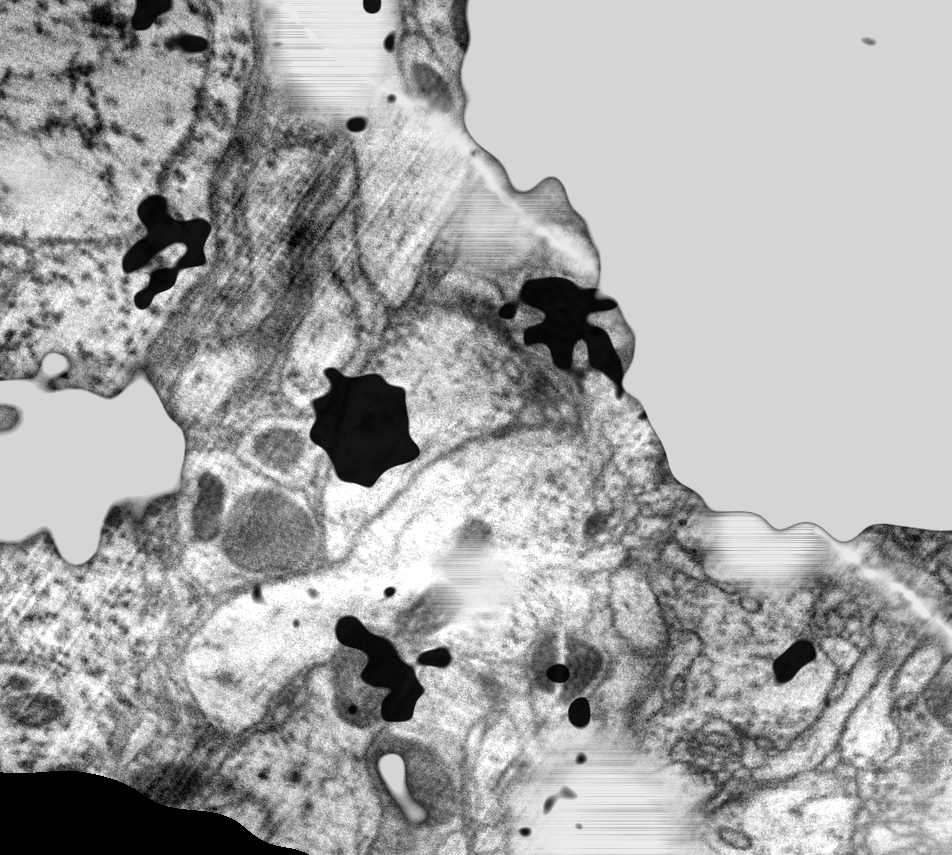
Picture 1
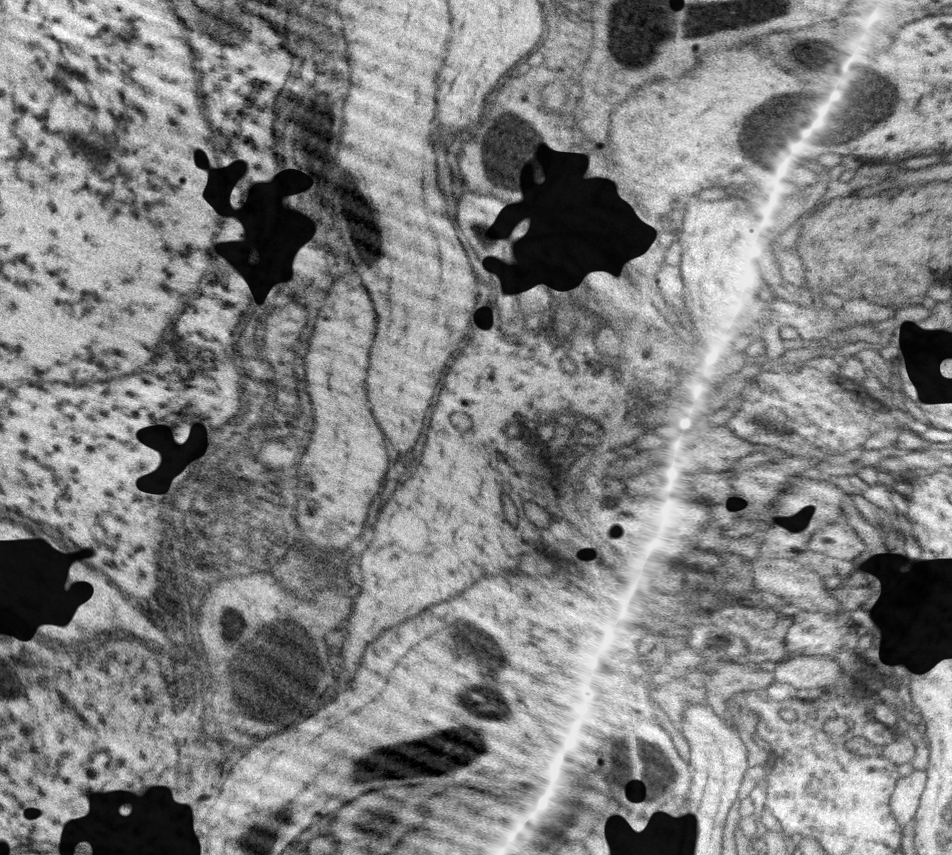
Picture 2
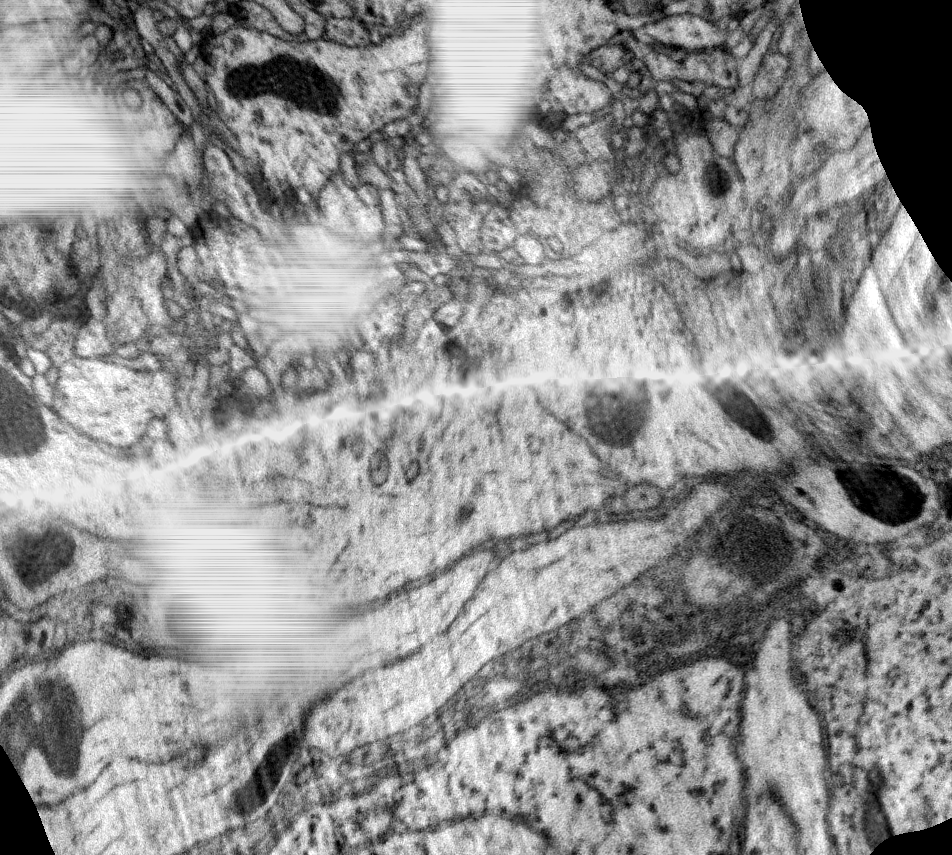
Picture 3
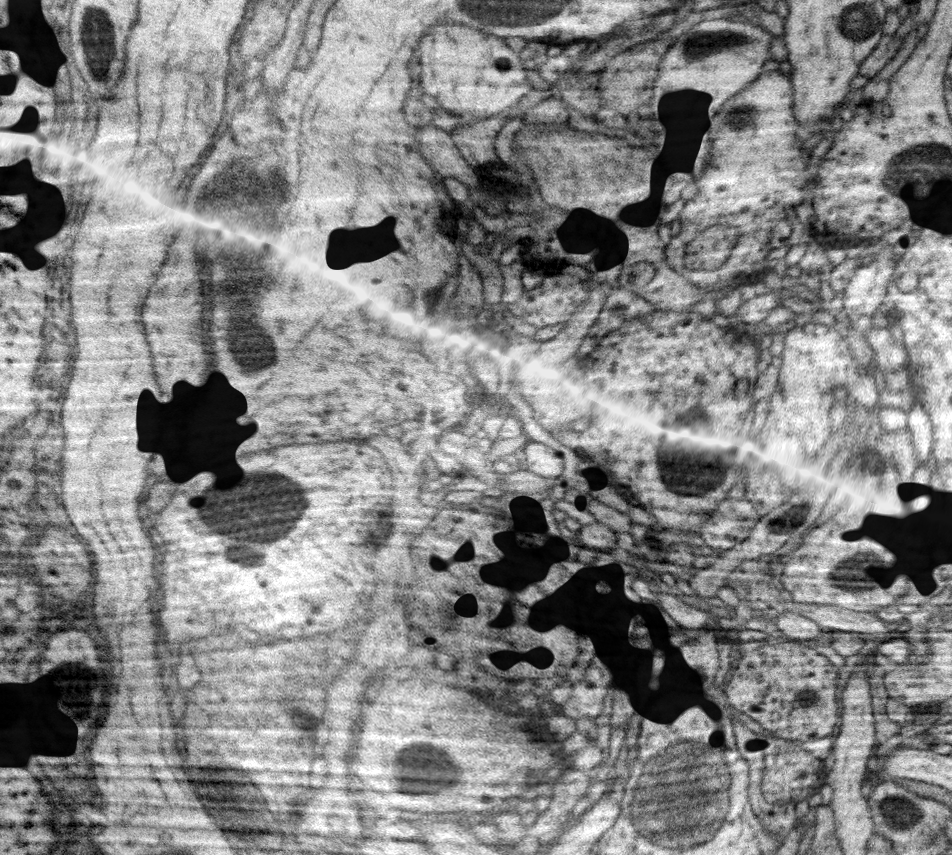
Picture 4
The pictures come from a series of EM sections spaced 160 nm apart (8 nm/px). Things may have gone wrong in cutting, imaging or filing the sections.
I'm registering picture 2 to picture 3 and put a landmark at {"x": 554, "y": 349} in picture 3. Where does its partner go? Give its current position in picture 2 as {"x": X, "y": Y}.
{"x": 544, "y": 652}

